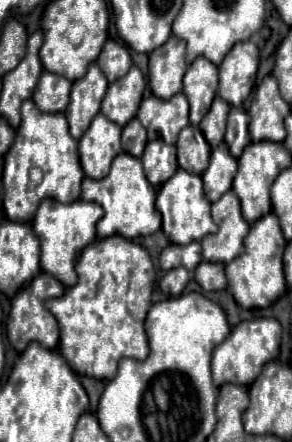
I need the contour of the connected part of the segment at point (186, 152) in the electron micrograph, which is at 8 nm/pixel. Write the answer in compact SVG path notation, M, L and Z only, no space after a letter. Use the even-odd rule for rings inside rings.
M188 126L180 132L176 150L178 150L178 164L186 172L202 174L204 168L208 168L210 144L204 140L198 126Z

